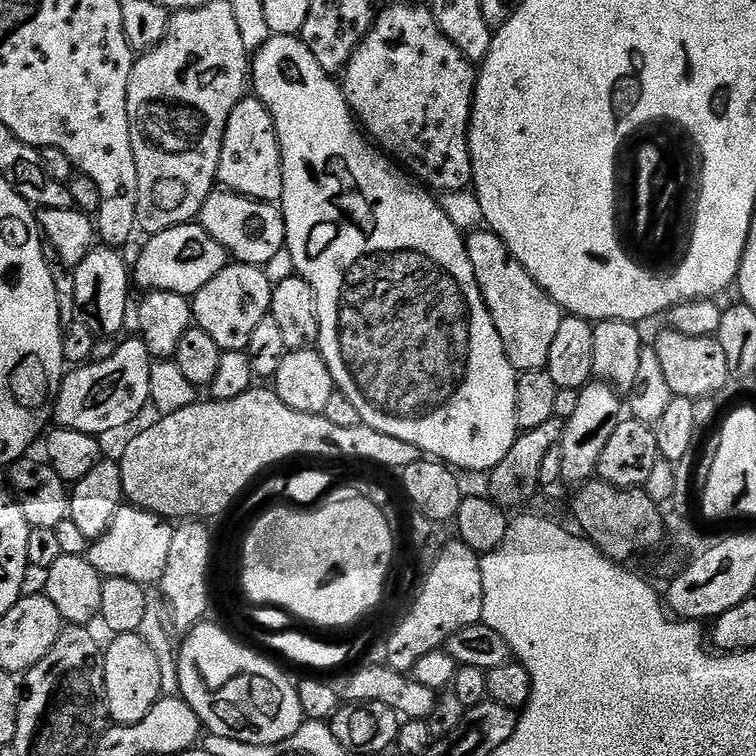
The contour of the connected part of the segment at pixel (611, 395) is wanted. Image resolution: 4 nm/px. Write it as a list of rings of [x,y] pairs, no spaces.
[[[589,382],[580,389],[578,407],[574,409],[574,414],[570,414],[570,418],[564,421],[564,436],[558,445],[562,454],[560,478],[565,485],[586,484],[596,476],[598,454],[602,454],[610,434],[614,434],[622,419],[620,400],[622,400],[621,393],[603,382]]]

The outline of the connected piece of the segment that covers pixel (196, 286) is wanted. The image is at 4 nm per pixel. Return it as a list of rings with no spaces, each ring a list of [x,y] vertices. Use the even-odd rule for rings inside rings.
[[[198,222],[179,224],[170,230],[149,235],[136,264],[134,260],[134,284],[148,292],[173,292],[189,298],[196,295],[214,274],[230,263],[228,252]]]

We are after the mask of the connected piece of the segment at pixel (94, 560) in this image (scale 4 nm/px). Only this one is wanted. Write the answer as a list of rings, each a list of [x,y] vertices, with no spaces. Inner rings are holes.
[[[121,506],[109,528],[89,543],[86,555],[90,566],[105,578],[130,578],[130,582],[156,586],[166,574],[166,558],[170,554],[173,531],[173,525],[165,517],[155,516],[145,508]]]

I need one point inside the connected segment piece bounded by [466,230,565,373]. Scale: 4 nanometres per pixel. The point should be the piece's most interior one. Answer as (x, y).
(527, 320)

